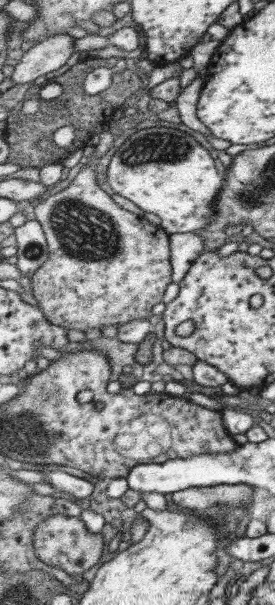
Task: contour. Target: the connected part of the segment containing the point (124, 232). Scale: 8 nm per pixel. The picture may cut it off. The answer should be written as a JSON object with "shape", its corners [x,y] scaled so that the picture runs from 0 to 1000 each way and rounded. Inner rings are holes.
{"shape":[[[382,225],[367,230],[360,236],[342,240],[342,250],[324,260],[324,266],[298,273],[287,284],[273,288],[265,298],[244,306],[240,311],[196,319],[193,322],[171,326],[164,331],[142,331],[116,337],[109,345],[109,359],[127,365],[142,367],[145,377],[156,380],[160,393],[167,395],[167,407],[175,408],[175,420],[160,428],[160,433],[116,451],[105,461],[105,471],[113,471],[113,484],[135,498],[142,511],[164,526],[171,534],[185,537],[207,537],[236,544],[273,544],[273,547],[316,547],[316,544],[353,540],[433,540],[480,527],[520,527],[549,526],[549,507],[564,501],[585,498],[585,489],[600,474],[615,471],[625,464],[618,463],[618,435],[615,435],[615,407],[611,407],[611,387],[585,379],[585,374],[560,372],[545,369],[520,357],[484,354],[462,347],[447,347],[436,340],[425,340],[404,331],[404,324],[382,316],[367,314],[353,304],[345,304],[345,276],[360,266],[360,261],[389,250],[400,243],[407,226]]]}

